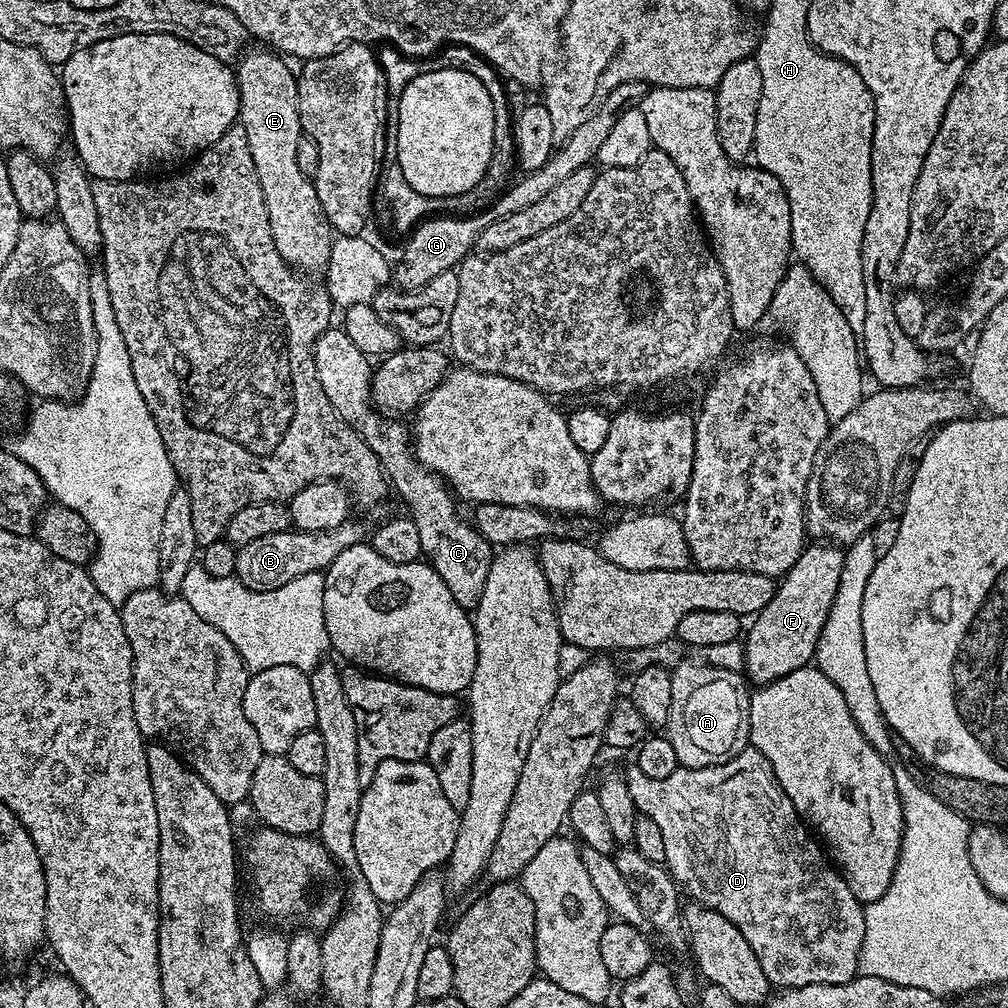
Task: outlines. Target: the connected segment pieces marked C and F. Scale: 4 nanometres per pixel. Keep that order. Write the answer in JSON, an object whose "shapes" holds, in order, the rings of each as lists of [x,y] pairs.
{"shapes":[[[[333,326],[316,339],[314,366],[318,370],[318,382],[322,382],[326,398],[330,398],[330,406],[334,406],[336,413],[360,433],[370,450],[374,450],[374,454],[384,465],[394,492],[404,499],[408,506],[407,515],[418,526],[418,538],[422,541],[422,553],[427,563],[439,574],[442,582],[446,582],[446,590],[454,594],[454,602],[458,602],[458,606],[465,610],[476,609],[486,586],[486,574],[490,574],[493,545],[467,519],[464,521],[456,513],[457,497],[444,479],[416,459],[410,443],[409,425],[407,428],[400,418],[382,418],[381,413],[374,410],[370,403],[370,385],[374,371],[370,357],[362,354],[362,350],[358,350],[358,346],[350,342],[343,327]]],[[[812,542],[789,572],[784,573],[776,585],[774,598],[757,612],[752,624],[747,625],[744,645],[744,672],[753,685],[769,684],[778,678],[786,678],[799,668],[813,663],[822,626],[826,626],[826,614],[834,606],[834,594],[838,594],[838,581],[842,579],[844,553],[831,542]]]]}

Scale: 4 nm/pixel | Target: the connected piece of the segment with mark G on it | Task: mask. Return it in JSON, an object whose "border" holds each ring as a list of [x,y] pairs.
{"border":[[[640,80],[622,82],[622,86],[614,86],[614,90],[610,90],[606,99],[592,111],[590,118],[586,118],[586,122],[582,122],[582,126],[578,126],[578,130],[574,130],[570,138],[566,138],[553,151],[546,166],[521,175],[508,191],[503,192],[496,199],[494,211],[489,210],[467,216],[437,216],[415,225],[407,237],[408,245],[405,246],[400,261],[395,261],[394,264],[395,287],[403,288],[406,292],[413,292],[426,286],[430,278],[438,278],[438,274],[453,271],[476,248],[476,239],[479,238],[485,226],[494,223],[498,217],[509,216],[518,210],[526,210],[526,206],[539,202],[545,194],[550,194],[550,190],[554,190],[554,186],[559,186],[565,178],[570,178],[574,170],[589,167],[596,160],[598,150],[602,150],[604,139],[610,134],[614,122],[618,122],[618,118],[622,118],[626,110],[638,108],[648,89],[649,85]]]}

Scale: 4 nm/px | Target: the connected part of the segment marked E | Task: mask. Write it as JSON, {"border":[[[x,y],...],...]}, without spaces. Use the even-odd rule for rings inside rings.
{"border":[[[264,46],[256,47],[260,48],[254,49],[253,52],[245,51],[234,68],[240,95],[238,122],[246,130],[250,158],[254,158],[254,170],[258,170],[258,178],[262,182],[262,198],[266,198],[270,234],[274,234],[274,246],[278,246],[278,254],[282,254],[282,258],[294,270],[299,270],[304,274],[312,274],[308,272],[320,274],[330,262],[330,246],[334,233],[326,218],[326,210],[322,210],[322,202],[318,202],[318,190],[313,177],[302,174],[302,170],[298,166],[298,142],[302,129],[298,114],[297,73],[293,69],[292,72],[288,69],[289,61],[283,55]]]}

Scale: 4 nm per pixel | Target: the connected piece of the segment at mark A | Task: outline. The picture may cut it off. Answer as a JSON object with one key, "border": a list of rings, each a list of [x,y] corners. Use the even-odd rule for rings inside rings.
{"border":[[[699,659],[683,660],[671,669],[670,714],[666,725],[670,746],[674,746],[681,768],[705,768],[730,762],[730,758],[750,744],[749,685],[739,672],[722,670]]]}

